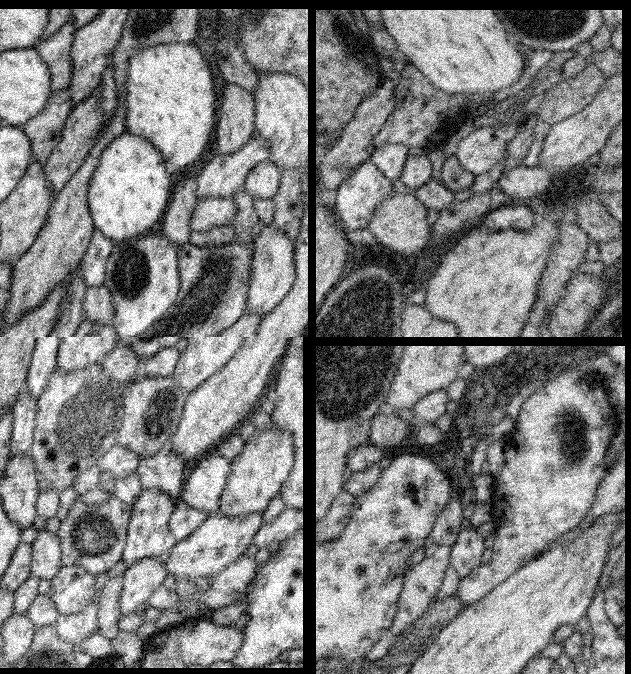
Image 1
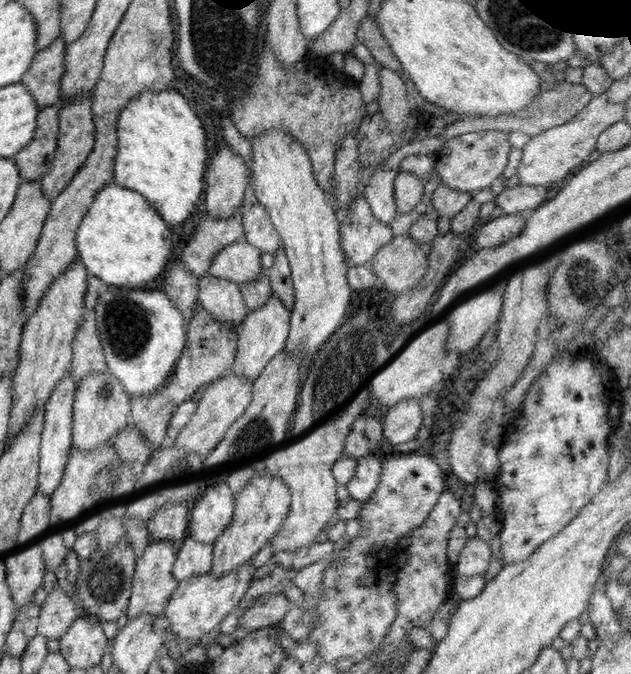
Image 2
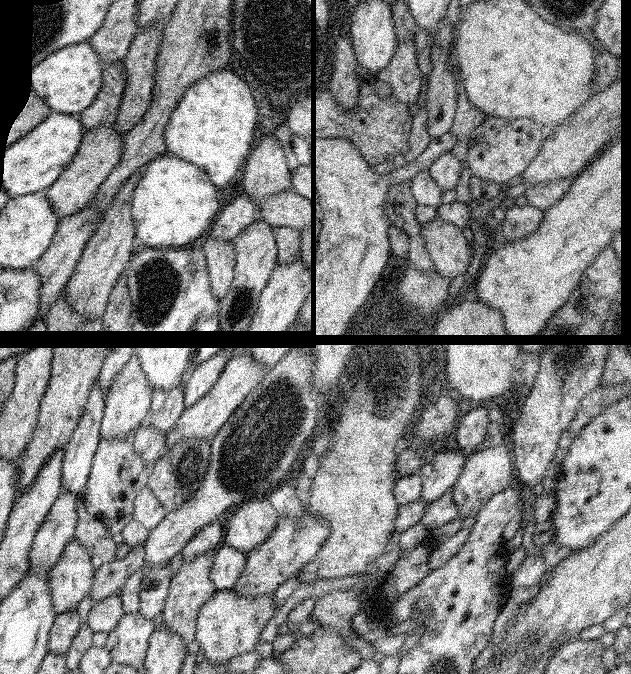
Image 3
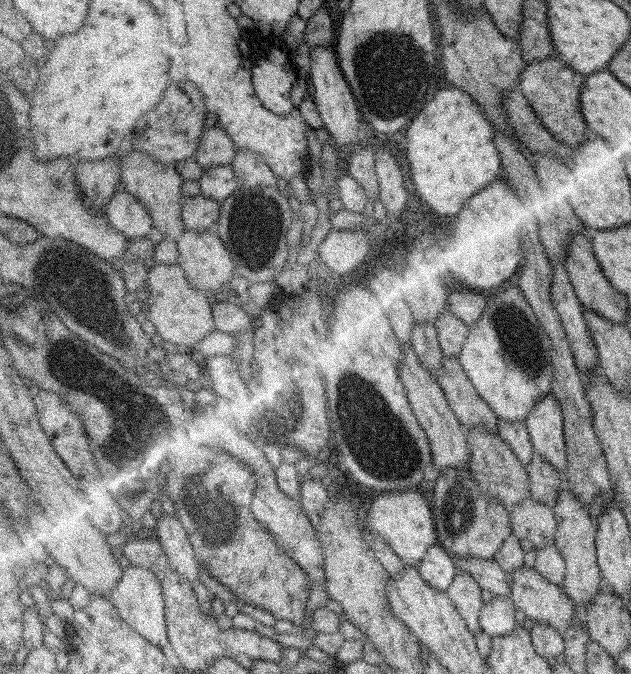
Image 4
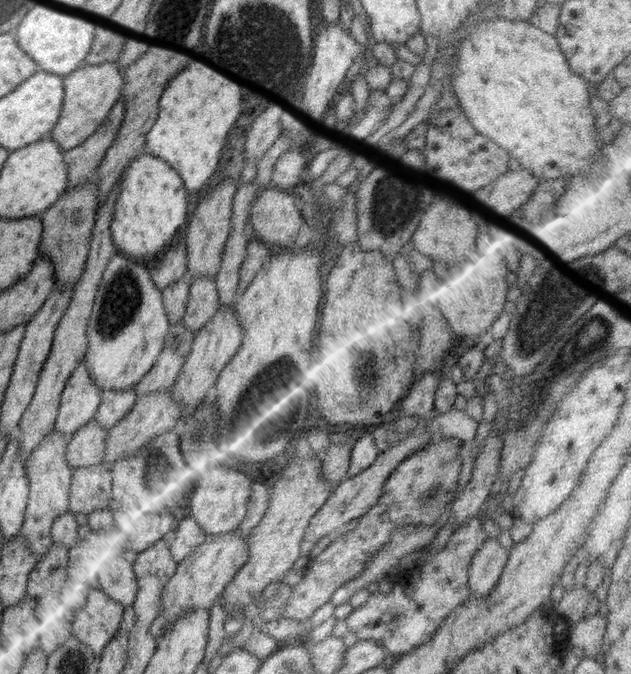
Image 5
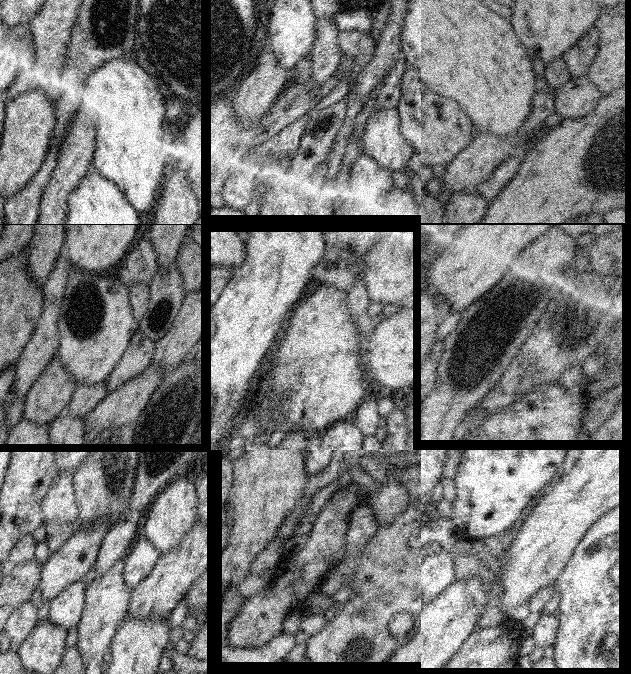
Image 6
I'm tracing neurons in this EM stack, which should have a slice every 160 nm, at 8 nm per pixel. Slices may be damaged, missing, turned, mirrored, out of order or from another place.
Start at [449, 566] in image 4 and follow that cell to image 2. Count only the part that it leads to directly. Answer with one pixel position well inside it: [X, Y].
[192, 558]

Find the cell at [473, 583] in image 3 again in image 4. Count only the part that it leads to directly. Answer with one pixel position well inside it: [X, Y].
[195, 639]

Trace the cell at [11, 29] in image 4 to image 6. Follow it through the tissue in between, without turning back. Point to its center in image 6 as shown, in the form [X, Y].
[579, 58]

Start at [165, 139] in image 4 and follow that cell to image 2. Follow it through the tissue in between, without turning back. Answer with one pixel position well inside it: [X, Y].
[473, 162]

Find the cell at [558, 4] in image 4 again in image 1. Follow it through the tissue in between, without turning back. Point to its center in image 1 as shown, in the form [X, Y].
[15, 86]

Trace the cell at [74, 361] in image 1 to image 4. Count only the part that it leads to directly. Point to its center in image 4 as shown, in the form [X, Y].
[545, 425]

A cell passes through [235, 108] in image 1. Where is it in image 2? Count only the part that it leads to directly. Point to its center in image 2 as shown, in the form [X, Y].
[226, 180]

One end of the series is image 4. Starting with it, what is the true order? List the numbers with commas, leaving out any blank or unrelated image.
4, 5, 6, 3, 2, 1

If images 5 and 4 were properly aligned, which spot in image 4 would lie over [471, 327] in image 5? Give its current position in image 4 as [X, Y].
[199, 341]

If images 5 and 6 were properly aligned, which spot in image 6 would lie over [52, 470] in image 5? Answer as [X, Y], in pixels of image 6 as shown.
[23, 494]

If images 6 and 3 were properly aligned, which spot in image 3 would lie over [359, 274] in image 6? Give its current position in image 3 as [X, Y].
[429, 262]

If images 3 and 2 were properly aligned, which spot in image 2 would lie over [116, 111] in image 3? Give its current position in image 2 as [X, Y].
[69, 144]

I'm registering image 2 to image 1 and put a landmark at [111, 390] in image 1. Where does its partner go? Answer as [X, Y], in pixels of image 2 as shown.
[125, 448]

